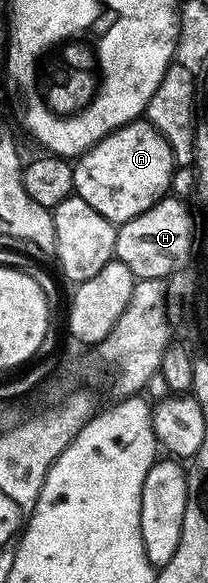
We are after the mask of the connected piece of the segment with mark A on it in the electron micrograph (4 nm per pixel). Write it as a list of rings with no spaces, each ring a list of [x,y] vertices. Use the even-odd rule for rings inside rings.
[[[145,119],[130,122],[108,136],[98,145],[83,153],[73,162],[74,193],[100,211],[104,219],[121,223],[144,215],[170,193],[170,180],[174,178],[175,164],[172,147],[156,131],[156,127]]]

